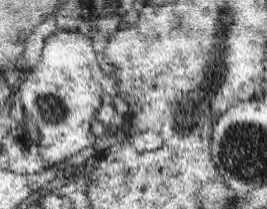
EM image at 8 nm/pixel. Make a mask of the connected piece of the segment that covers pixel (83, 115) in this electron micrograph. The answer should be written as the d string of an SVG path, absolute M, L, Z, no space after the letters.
M57 31L46 37L38 64L19 83L23 108L31 115L30 121L40 132L38 151L49 164L62 165L72 155L97 144L97 138L91 133L91 125L96 121L101 106L105 73L96 55L91 37L78 31Z

